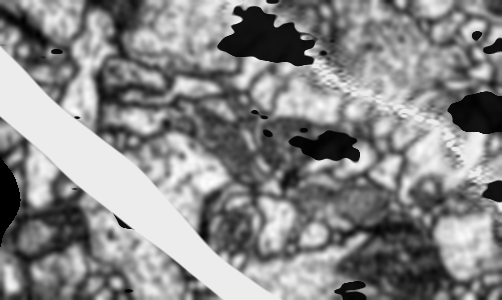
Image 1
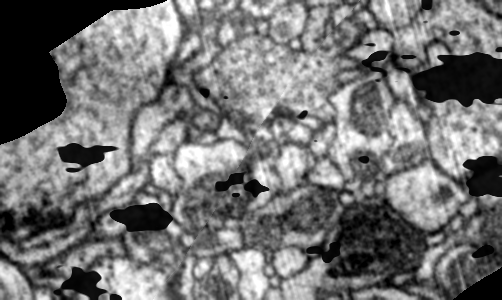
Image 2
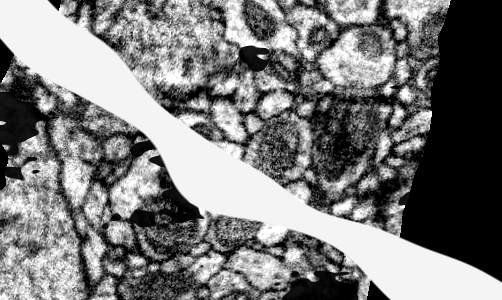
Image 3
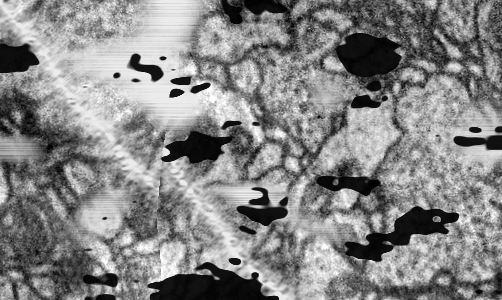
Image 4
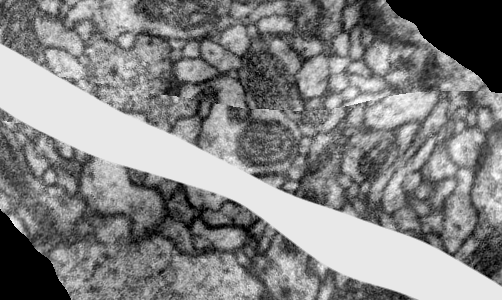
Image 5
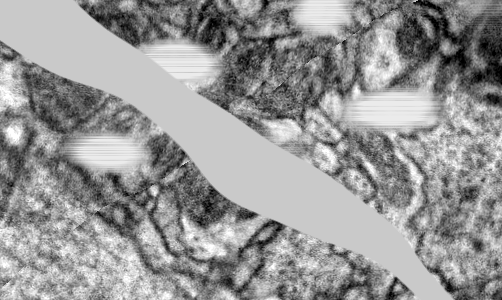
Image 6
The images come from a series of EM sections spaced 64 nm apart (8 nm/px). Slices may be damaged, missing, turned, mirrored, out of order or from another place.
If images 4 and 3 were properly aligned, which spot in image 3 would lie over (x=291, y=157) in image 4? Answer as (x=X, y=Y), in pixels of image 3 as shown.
(x=231, y=82)

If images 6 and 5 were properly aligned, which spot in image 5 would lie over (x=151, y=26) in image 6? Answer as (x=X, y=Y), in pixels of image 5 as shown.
(x=406, y=213)

